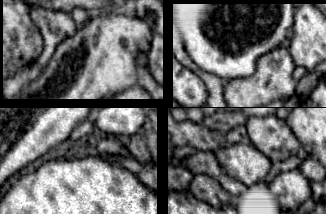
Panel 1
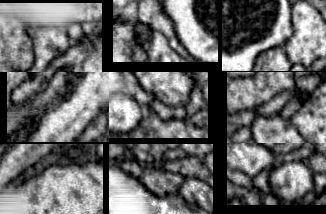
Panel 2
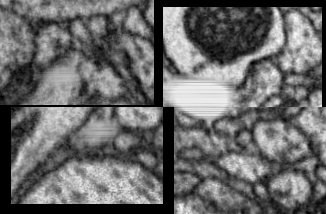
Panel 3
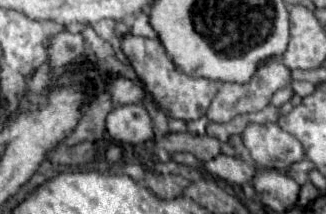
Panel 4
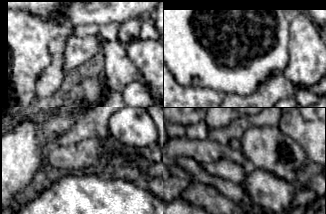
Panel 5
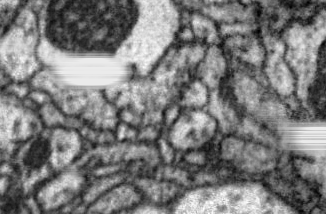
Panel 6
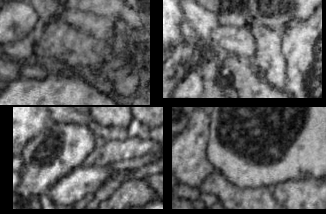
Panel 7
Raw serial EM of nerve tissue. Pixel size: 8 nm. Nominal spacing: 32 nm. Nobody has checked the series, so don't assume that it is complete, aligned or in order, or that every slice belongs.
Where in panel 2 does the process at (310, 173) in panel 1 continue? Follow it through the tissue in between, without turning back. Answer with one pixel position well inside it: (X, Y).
(318, 162)

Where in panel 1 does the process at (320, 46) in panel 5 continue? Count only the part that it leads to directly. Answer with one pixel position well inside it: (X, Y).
(313, 42)

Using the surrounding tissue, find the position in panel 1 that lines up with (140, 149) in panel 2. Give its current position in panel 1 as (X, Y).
(138, 149)

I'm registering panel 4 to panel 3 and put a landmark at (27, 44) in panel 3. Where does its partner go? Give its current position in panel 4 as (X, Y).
(36, 47)

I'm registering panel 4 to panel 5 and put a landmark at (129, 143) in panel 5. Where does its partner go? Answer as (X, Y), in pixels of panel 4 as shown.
(127, 144)

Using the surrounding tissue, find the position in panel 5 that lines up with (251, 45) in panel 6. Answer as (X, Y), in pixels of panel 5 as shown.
(82, 47)

